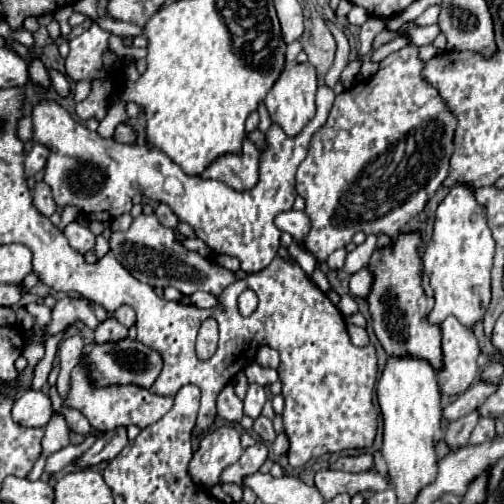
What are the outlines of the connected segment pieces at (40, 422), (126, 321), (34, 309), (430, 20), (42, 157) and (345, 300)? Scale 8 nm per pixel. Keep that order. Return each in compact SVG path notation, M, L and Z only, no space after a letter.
M29 389L13 407L13 419L23 427L45 427L51 417L53 407L45 391Z
M123 305L123 307L119 307L119 309L115 311L115 319L129 329L129 327L135 323L135 311L133 311L131 307Z
M29 303L27 307L25 307L33 317L35 317L35 327L43 327L45 323L49 323L49 319L51 319L51 311L45 307L45 305L39 305L39 303Z
M433 5L433 7L429 7L423 15L419 15L419 17L415 19L415 25L417 25L417 27L425 27L425 25L433 25L433 23L437 23L439 11L441 11L441 5Z
M35 145L25 159L25 177L31 179L35 173L39 173L45 167L48 157L49 149L45 145Z
M343 295L337 307L339 307L339 311L341 311L345 317L351 317L351 315L357 313L357 303L355 303L355 299L353 299L351 295Z

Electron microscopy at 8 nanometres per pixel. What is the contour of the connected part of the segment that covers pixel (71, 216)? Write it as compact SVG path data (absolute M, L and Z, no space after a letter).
M65 207L63 211L61 211L61 223L57 225L59 227L59 231L63 231L71 221L75 221L79 217L79 211L77 211L77 207Z

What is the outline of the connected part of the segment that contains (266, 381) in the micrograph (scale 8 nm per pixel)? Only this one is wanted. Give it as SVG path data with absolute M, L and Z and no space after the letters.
M251 363L245 369L245 375L247 375L249 383L257 383L257 385L263 385L263 387L267 387L267 385L271 385L271 383L275 383L279 379L275 369L265 369L265 367L257 365L257 363Z

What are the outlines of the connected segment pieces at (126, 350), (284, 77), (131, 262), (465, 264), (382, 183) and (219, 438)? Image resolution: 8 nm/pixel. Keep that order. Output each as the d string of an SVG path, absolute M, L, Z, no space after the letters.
M123 339L119 343L105 343L105 345L97 345L97 343L89 343L83 349L83 357L81 363L85 363L89 367L91 377L97 381L97 385L107 387L107 385L125 385L125 383L135 383L139 387L149 389L153 385L153 381L157 379L161 367L163 367L163 359L157 351L153 351L151 347L139 343L139 341L129 341Z
M295 63L285 67L279 81L265 97L265 107L271 115L271 121L279 125L289 137L295 137L297 133L301 133L301 129L315 115L315 91L317 91L317 77L315 77L315 69L309 63Z
M155 213L139 215L133 219L127 231L113 231L109 235L109 249L113 251L115 259L141 283L151 287L175 287L183 295L193 295L195 291L209 291L219 295L227 285L235 281L233 273L225 267L211 263L209 259L201 257L199 253L191 253L181 247L175 239L173 229L167 229L159 223Z
M455 185L449 189L447 197L439 203L433 237L423 249L423 271L429 275L429 281L433 287L433 299L435 299L435 307L427 315L429 323L433 325L441 325L445 317L453 315L465 327L473 327L477 321L483 321L483 315L491 303L491 265L493 265L495 241L485 221L485 209L475 201L473 191L475 189L471 185Z
M409 43L381 61L379 71L371 79L337 95L327 123L313 135L307 157L297 169L297 193L305 199L305 213L311 219L311 231L303 239L303 245L317 259L317 269L313 271L311 279L323 293L327 293L331 285L319 265L327 261L333 251L351 243L351 237L357 231L367 235L397 235L411 217L423 211L425 203L433 197L449 173L457 119L447 109L439 93L427 81L423 81L423 65L425 63L417 57L417 47Z
M221 427L201 439L199 449L193 453L189 473L197 485L207 489L219 485L219 475L225 467L237 463L241 457L239 431L235 427Z

